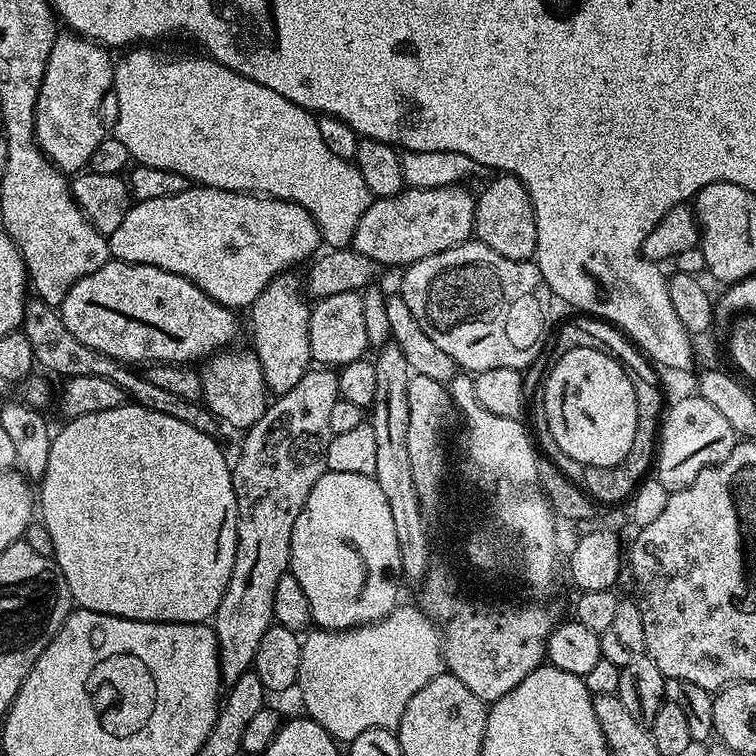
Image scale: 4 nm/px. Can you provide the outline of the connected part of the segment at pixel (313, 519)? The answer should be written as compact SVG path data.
M327 471L314 482L314 490L310 490L306 506L302 506L298 522L294 522L290 574L298 578L310 601L312 624L316 628L360 628L386 618L398 607L399 600L396 599L400 596L400 588L396 579L399 581L402 575L397 531L394 530L389 503L373 477Z

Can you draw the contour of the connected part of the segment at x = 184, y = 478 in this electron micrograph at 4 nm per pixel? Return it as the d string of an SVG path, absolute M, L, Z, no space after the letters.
M125 402L114 410L102 410L98 414L82 414L68 420L65 425L60 433L57 431L52 437L49 461L38 484L38 516L44 519L44 528L52 539L50 552L60 573L66 578L73 605L127 620L153 620L159 624L202 624L211 621L222 602L222 594L226 594L236 553L233 465L216 445L217 437L208 436L178 418L170 418L170 414L158 414L158 410L146 410L140 404L131 402Z

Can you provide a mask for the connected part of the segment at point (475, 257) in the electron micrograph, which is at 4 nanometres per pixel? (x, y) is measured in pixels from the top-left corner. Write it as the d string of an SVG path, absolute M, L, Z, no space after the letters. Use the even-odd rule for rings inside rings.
M465 242L438 254L430 254L430 258L415 260L403 272L398 295L404 299L406 306L410 306L410 314L418 318L418 326L422 326L426 335L441 350L446 350L446 354L450 354L465 373L499 368L528 370L539 358L540 352L536 347L548 332L548 303L553 303L554 297L532 260L502 258L502 254L494 254L490 246Z

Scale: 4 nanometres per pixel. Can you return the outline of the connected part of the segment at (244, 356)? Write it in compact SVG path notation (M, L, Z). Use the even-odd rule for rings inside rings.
M221 350L203 361L199 369L204 391L203 403L221 425L229 424L232 428L247 430L256 425L258 418L262 418L262 414L266 414L270 393L264 385L262 370L255 352L245 350L239 356L232 351L236 350Z

